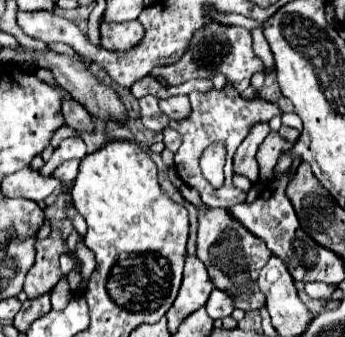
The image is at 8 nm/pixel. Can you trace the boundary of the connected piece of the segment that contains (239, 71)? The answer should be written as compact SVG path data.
M211 22L211 24L205 24L205 28L199 28L193 34L193 40L191 40L187 52L181 56L181 60L177 64L157 66L157 68L153 68L151 74L163 78L163 82L169 84L169 86L183 84L191 78L209 78L209 76L225 74L225 78L231 82L231 86L237 92L243 92L245 88L251 86L251 76L255 72L263 72L263 70L265 70L265 64L259 56L253 54L251 34L249 34L247 28Z

